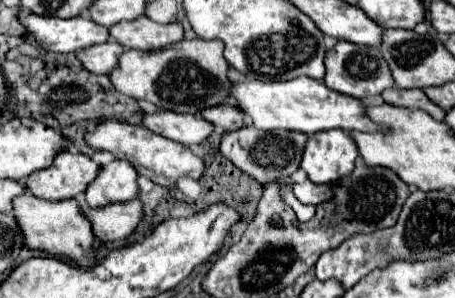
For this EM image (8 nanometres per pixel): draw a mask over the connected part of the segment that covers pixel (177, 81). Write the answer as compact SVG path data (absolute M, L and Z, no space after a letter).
M182 40L172 46L154 52L142 50L126 50L118 66L108 74L114 88L126 96L136 100L148 100L162 110L172 112L188 112L198 114L204 108L228 104L228 86L230 80L226 76L228 62L222 56L224 44L220 40Z

